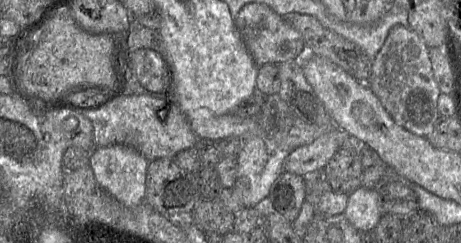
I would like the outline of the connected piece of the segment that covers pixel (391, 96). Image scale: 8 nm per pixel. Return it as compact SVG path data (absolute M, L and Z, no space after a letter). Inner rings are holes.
M396 25L389 31L383 46L373 61L371 75L366 84L398 125L421 137L426 137L433 131L435 123L440 117L438 99L441 91L433 75L429 47L413 29Z

